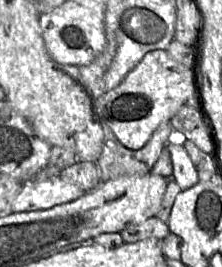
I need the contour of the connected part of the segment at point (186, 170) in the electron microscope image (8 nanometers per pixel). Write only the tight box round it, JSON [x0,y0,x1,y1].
[166,135,199,191]

